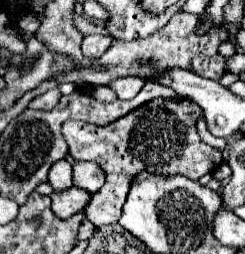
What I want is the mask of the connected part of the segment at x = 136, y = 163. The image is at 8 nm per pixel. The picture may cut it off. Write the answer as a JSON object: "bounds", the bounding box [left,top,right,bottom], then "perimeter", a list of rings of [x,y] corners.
{"bounds":[62,98,220,228],"perimeter":[[[154,98],[108,126],[94,126],[74,120],[64,122],[62,134],[70,146],[70,154],[74,156],[74,160],[92,160],[106,172],[106,184],[96,194],[92,194],[92,200],[84,210],[88,214],[88,220],[96,228],[116,224],[132,186],[132,178],[138,172],[146,170],[164,176],[180,174],[190,180],[198,180],[200,176],[212,174],[216,168],[220,168],[220,150],[204,144],[198,136],[196,122],[200,116],[200,106],[188,98]]]}

